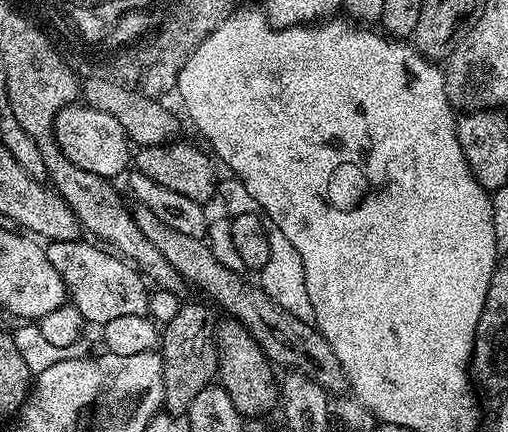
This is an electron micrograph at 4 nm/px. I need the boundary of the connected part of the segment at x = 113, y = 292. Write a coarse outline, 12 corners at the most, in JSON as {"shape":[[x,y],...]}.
{"shape":[[50,241],[88,324],[147,315],[148,280],[118,254]]}

